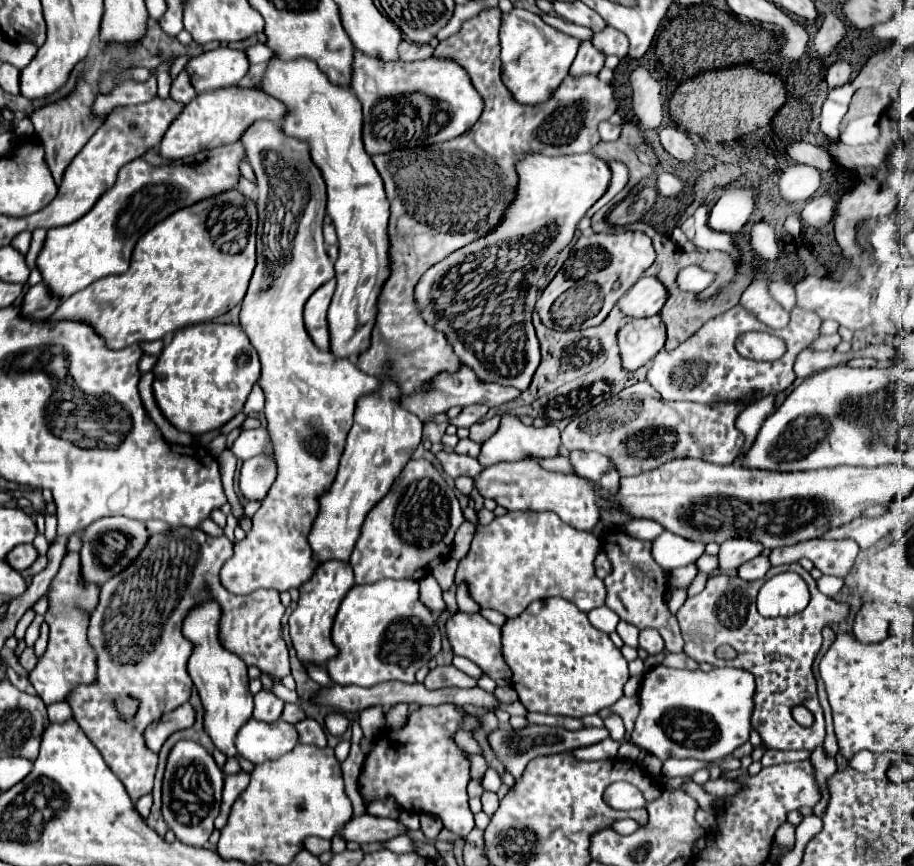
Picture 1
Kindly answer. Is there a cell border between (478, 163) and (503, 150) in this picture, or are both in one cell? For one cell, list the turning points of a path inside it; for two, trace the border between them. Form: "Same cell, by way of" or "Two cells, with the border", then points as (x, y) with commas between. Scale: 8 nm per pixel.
Same cell, by way of (491, 160)

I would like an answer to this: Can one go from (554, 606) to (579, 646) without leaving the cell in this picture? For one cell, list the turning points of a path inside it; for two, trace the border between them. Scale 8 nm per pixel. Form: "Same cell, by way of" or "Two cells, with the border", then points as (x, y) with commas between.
Same cell, by way of (574, 630)

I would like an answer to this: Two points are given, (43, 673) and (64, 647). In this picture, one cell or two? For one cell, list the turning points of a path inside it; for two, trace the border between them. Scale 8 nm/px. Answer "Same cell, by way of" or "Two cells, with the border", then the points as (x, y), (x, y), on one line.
Same cell, by way of (40, 670), (55, 666)

